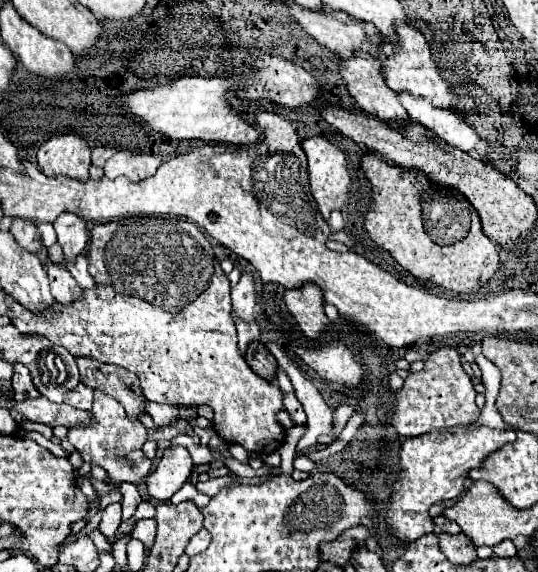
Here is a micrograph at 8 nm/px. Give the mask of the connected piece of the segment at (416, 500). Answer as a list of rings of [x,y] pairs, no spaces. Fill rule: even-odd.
[[[458,425],[452,429],[430,431],[420,437],[408,437],[400,449],[400,479],[392,493],[392,505],[388,507],[386,521],[392,525],[392,533],[402,541],[416,541],[418,537],[432,533],[434,525],[428,515],[430,505],[454,499],[464,491],[464,483],[472,469],[482,467],[484,459],[516,439],[514,429],[490,429],[480,425]]]

